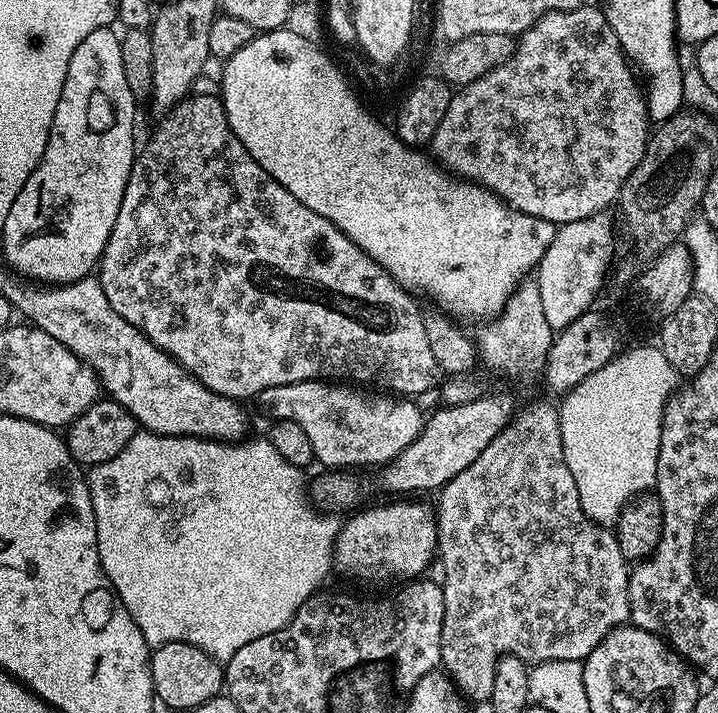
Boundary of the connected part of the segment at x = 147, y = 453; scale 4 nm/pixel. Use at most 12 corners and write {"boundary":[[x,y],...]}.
{"boundary":[[138,430],[87,469],[149,646],[227,662],[333,571],[267,438]]}

